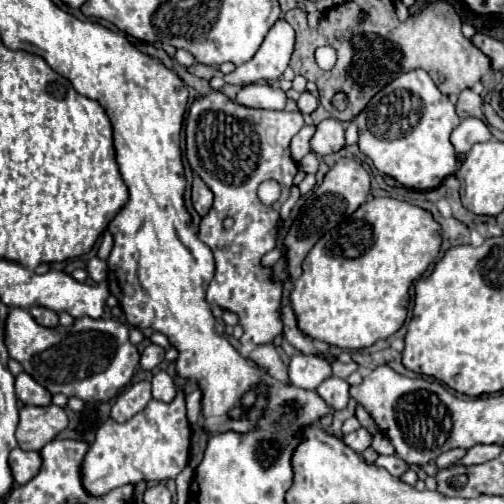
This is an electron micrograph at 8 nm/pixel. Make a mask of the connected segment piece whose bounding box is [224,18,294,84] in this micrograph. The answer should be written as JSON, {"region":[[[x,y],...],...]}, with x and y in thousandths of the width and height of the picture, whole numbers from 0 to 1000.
{"region":[[[556,36],[528,67],[508,111],[472,131],[444,159],[456,167],[500,167],[512,159],[552,159],[567,139],[575,111],[583,103],[583,56]]]}

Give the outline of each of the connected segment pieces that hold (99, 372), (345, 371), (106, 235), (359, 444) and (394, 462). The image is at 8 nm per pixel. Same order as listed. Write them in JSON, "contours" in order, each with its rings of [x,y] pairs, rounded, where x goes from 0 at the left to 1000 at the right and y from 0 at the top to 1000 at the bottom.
{"contours":[[[[24,611],[12,643],[20,710],[36,714],[75,762],[103,782],[151,786],[167,798],[206,798],[234,782],[266,742],[278,714],[270,687],[254,675],[254,647],[230,635],[151,631],[139,651],[87,651],[48,611]]],[[[663,714],[663,718],[659,718],[659,738],[663,738],[671,750],[690,750],[702,734],[710,734],[710,722],[706,722],[706,718],[694,718],[694,722],[679,722],[675,714]]],[[[210,456],[202,466],[202,480],[196,490],[192,508],[196,512],[202,512],[204,516],[210,516],[224,492],[224,470],[220,462]]],[[[714,849],[706,853],[706,857],[698,857],[698,861],[687,861],[683,865],[683,881],[687,885],[694,885],[702,897],[718,897],[718,893],[726,893],[730,885],[738,879],[738,865],[722,853],[722,849]]],[[[750,905],[742,921],[754,929],[766,929],[782,948],[794,948],[810,933],[810,921],[790,905]]]]}

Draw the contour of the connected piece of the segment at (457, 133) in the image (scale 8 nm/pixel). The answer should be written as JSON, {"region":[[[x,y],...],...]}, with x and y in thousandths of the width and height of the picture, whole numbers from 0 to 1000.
{"region":[[[921,234],[913,242],[913,250],[901,254],[901,262],[893,270],[893,282],[897,282],[897,290],[909,306],[925,306],[944,282],[964,282],[972,274],[976,274],[976,266],[972,266],[972,254],[960,238]]]}

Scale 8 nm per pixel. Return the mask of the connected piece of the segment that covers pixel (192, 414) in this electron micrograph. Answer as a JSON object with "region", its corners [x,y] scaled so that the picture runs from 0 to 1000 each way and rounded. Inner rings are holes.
{"region":[[[389,770],[385,778],[377,778],[369,786],[369,810],[373,810],[373,833],[377,833],[377,841],[381,845],[393,841],[393,833],[401,825],[401,778],[397,778],[397,770]]]}

